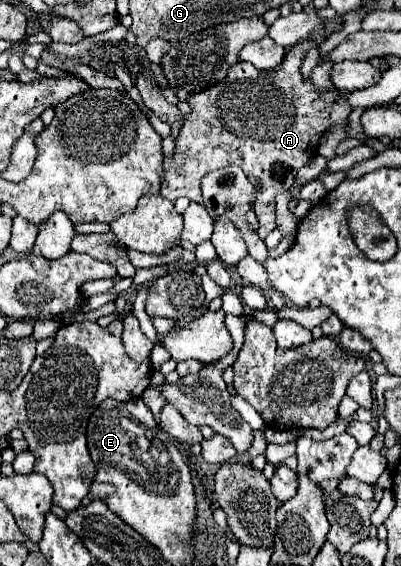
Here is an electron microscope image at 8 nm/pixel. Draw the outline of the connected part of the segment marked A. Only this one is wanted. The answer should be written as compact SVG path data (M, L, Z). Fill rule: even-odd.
M323 30L323 36L295 44L285 54L285 60L277 70L261 72L253 64L237 62L231 66L223 82L199 94L191 94L191 112L185 118L183 132L177 136L175 152L163 160L161 196L165 196L169 202L185 196L191 202L203 204L201 178L211 170L237 164L245 174L255 176L261 182L261 194L253 204L259 220L259 238L273 232L275 196L291 188L299 168L315 158L323 132L333 124L345 124L351 114L347 92L335 88L319 92L317 86L301 74L303 56L313 46L319 46L329 34L329 30Z

